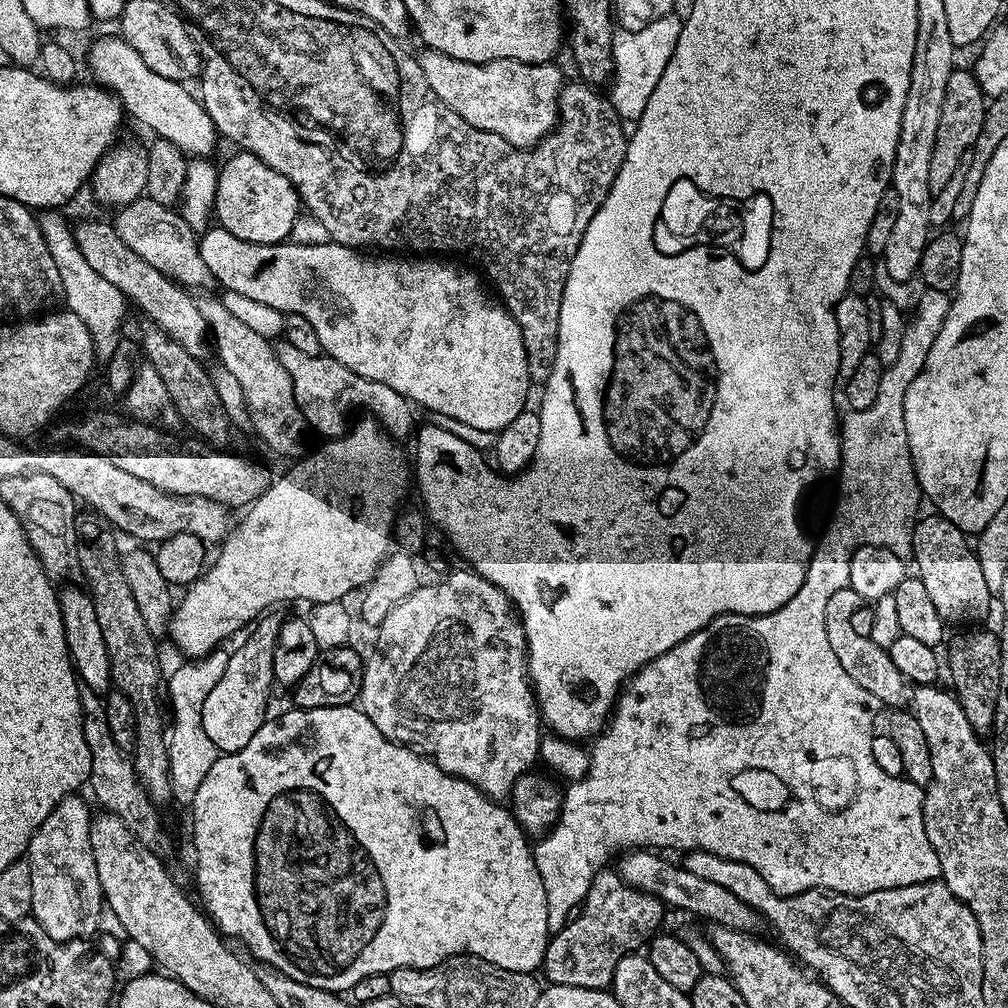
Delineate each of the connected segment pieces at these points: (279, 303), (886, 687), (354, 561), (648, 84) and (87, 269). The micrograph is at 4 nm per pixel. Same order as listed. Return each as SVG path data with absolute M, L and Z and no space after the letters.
M219 226L209 227L207 231L199 237L198 241L202 258L204 258L209 264L215 283L219 285L219 287L222 286L221 289L223 289L225 293L231 293L233 297L240 297L254 304L273 307L274 310L283 314L293 312L302 318L306 318L306 322L310 322L310 326L314 326L314 330L318 334L318 342L320 343L321 349L323 349L327 355L333 356L335 360L342 362L342 366L346 366L350 370L354 370L354 374L358 374L362 378L373 380L374 382L382 382L386 386L390 386L390 390L398 390L398 394L402 394L406 399L411 400L413 405L420 407L421 404L422 407L429 408L430 411L437 412L438 415L445 416L448 420L457 420L458 423L465 424L466 427L473 428L476 432L492 432L491 434L498 434L506 426L510 426L510 422L514 422L514 418L518 418L518 414L525 411L527 404L524 403L528 400L528 383L533 383L534 378L528 373L528 355L526 354L526 346L522 342L522 330L518 326L516 319L509 314L507 307L505 307L503 303L497 302L495 299L492 301L491 298L484 293L484 288L480 285L481 277L479 275L476 277L474 273L467 272L464 268L455 268L452 264L439 264L436 260L428 260L436 258L412 258L416 260L399 260L399 258L396 257L399 255L396 254L365 254L363 251L355 248L347 248L345 244L337 244L335 242L322 245L302 245L295 244L293 242L281 242L278 244L251 244L242 238L234 238L234 234L230 234L230 230L226 230Z
M847 607L831 609L826 626L826 638L830 638L830 650L834 650L838 662L842 662L844 675L852 679L854 684L862 686L862 690L870 690L870 694L874 694L874 698L881 705L890 708L901 707L910 688L909 681L905 680L898 666L894 666L886 648L875 644L870 637L855 632L854 625L850 622L851 617L852 613Z
M363 418L356 425L345 431L344 435L329 439L316 453L305 455L297 459L296 464L285 476L280 476L271 481L268 489L260 495L258 499L243 513L244 521L240 525L233 527L227 538L219 545L220 557L211 561L210 567L205 571L200 579L193 584L187 585L184 597L179 597L178 603L172 609L172 619L168 621L167 635L172 636L172 640L185 652L188 658L203 658L210 652L217 651L221 647L223 640L228 640L239 628L247 629L257 618L265 615L275 604L284 604L287 600L308 600L309 605L321 604L322 602L343 601L344 596L348 596L352 591L363 589L364 585L370 583L380 564L390 555L393 547L393 525L396 523L398 509L401 507L400 499L404 496L404 491L410 484L410 460L404 457L404 452L399 448L397 441L389 436L375 420Z
M663 16L654 22L644 24L642 30L620 30L613 35L610 103L621 121L635 122L643 114L640 108L646 110L646 102L650 102L650 94L654 94L654 86L658 86L662 70L666 70L666 62L670 62L674 54L674 46L678 46L682 23L681 17L678 16Z
M58 212L43 213L38 220L40 229L46 238L50 254L54 257L58 274L61 275L65 305L70 312L76 313L78 318L86 323L96 347L96 357L101 363L106 364L115 357L113 355L120 340L119 328L126 314L128 300L121 290L90 267L77 246L71 225L68 226L60 215L62 214Z

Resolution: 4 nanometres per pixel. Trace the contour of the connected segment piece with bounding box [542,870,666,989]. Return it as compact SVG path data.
M616 870L597 871L593 875L582 907L584 909L580 913L577 911L549 939L542 965L543 979L548 984L607 989L617 962L643 949L661 931L660 923L664 920L666 908L657 896L631 888Z

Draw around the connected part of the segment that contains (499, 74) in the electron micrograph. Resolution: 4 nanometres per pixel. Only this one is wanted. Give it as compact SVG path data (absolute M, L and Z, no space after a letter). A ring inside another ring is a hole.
M425 47L423 51L424 53L419 53L418 59L430 90L450 110L454 110L454 114L466 118L470 126L486 130L490 134L498 134L498 138L510 142L521 150L534 147L555 129L558 123L560 89L566 83L566 77L555 68L555 63L527 64L517 60L491 60L485 64L475 64L462 62L450 54L442 54L433 48Z

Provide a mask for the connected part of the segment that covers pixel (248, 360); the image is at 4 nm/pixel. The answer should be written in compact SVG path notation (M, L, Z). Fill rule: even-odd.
M212 294L197 299L200 314L208 324L212 344L213 347L215 344L220 360L219 365L230 374L234 374L234 377L238 378L239 385L242 386L245 406L248 408L255 434L260 435L262 443L268 444L270 451L277 452L280 456L303 457L306 452L304 449L306 421L294 398L294 386L290 382L290 374L286 374L286 368L277 358L273 343L234 316L219 297L208 295Z

